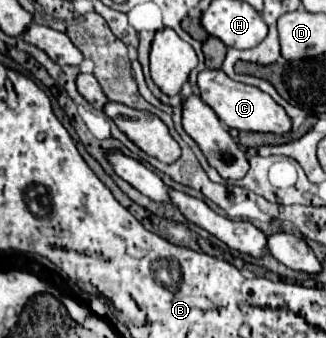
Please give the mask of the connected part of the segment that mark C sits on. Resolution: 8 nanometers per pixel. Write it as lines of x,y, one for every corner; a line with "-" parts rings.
209,69
201,71
197,75
197,89
199,89
199,97
217,113
217,117
229,129
263,131
263,133
277,133
277,135
285,135
291,129
291,119
287,117
285,109
277,105
267,93
263,93
253,85
233,81
223,71
209,71

